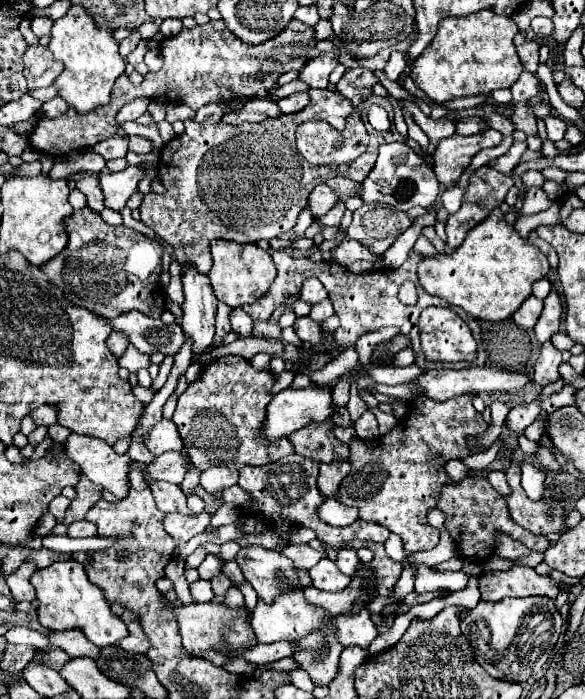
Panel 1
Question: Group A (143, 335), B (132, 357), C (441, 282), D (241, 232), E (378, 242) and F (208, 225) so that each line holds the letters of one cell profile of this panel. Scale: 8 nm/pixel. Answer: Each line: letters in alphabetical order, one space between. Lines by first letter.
A
B
C
D F
E

